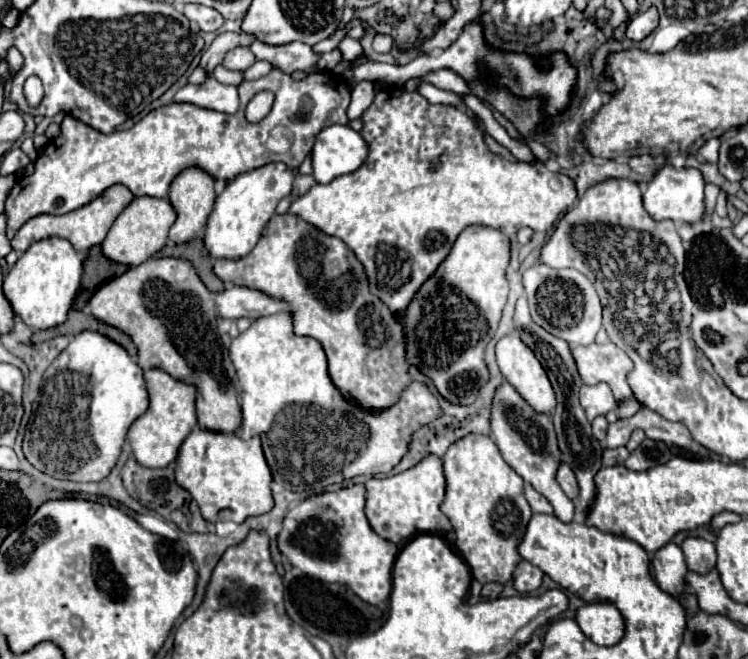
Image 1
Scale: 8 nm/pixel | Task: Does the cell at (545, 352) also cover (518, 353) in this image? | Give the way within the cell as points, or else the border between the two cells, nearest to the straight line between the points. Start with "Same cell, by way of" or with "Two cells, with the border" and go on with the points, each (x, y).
Two cells, with the border (513, 333), (518, 334), (520, 340), (535, 354), (543, 369), (545, 369), (549, 381), (551, 381), (557, 396), (557, 408), (552, 418)

